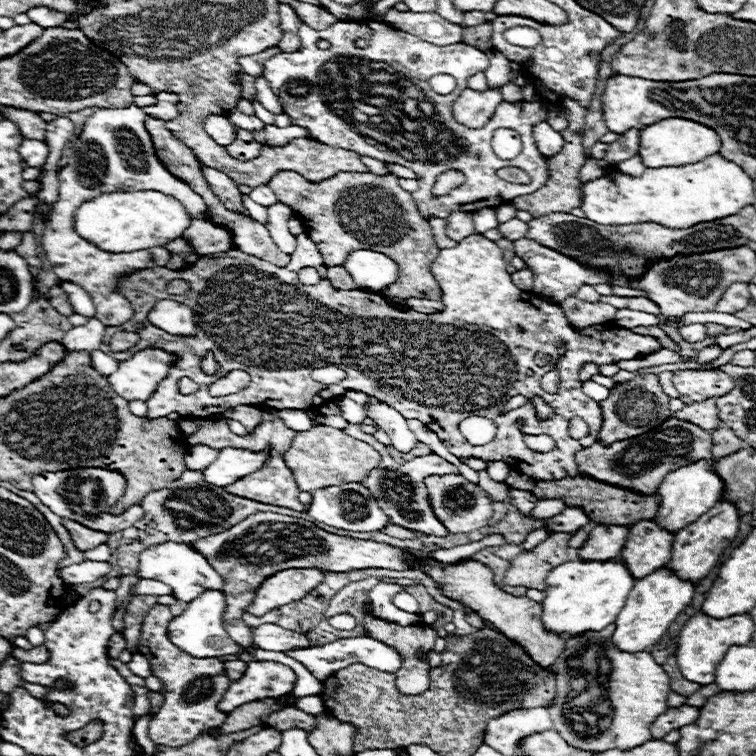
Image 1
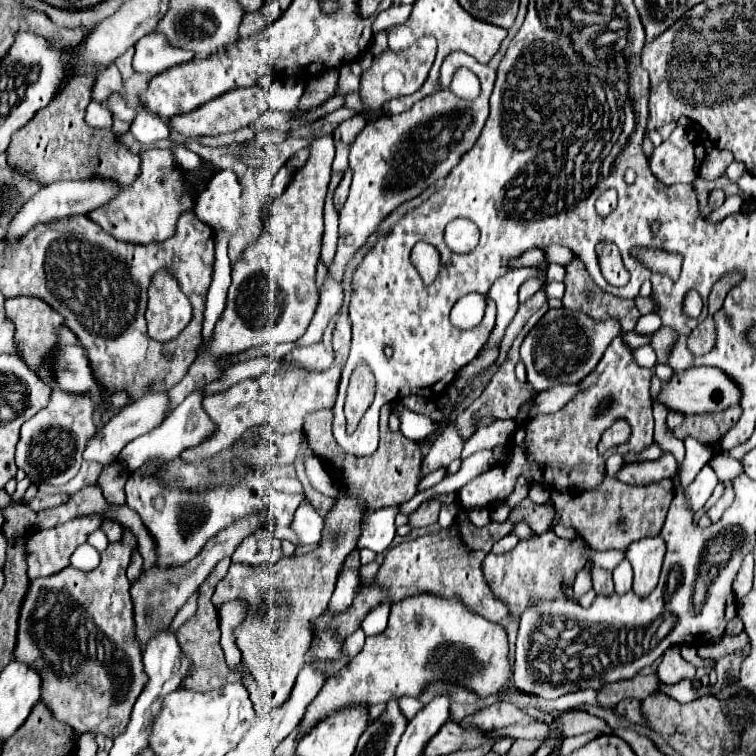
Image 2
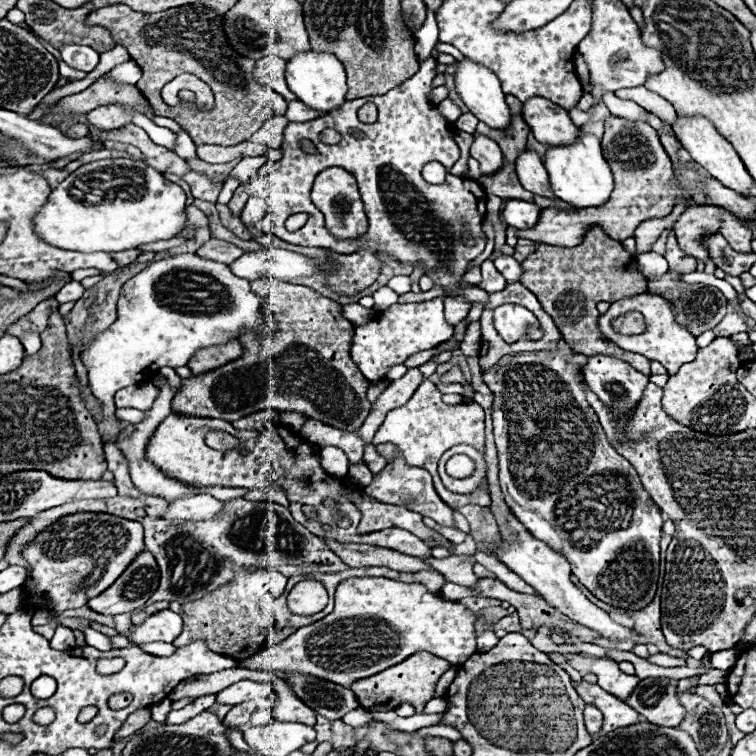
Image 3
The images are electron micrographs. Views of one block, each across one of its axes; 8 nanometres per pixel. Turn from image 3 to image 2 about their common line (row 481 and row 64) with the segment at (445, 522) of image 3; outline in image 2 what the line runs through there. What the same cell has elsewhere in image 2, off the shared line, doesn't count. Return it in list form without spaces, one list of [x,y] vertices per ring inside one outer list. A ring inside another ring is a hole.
[[[424,36],[415,43],[415,46],[410,46],[404,52],[386,50],[384,54],[376,56],[370,70],[366,74],[362,74],[362,80],[360,80],[360,98],[362,98],[362,104],[364,104],[362,114],[380,112],[384,102],[416,92],[424,84],[428,70],[435,60],[436,52],[436,39],[433,36]]]

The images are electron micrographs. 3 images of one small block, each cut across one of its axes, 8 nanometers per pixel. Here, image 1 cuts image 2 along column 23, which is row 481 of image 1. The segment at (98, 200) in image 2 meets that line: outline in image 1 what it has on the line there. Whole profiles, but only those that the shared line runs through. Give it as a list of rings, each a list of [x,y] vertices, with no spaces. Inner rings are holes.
[[[224,448],[218,458],[204,470],[204,480],[214,486],[228,486],[250,472],[264,468],[270,456],[270,448],[264,448],[260,454],[242,450],[242,448]]]

